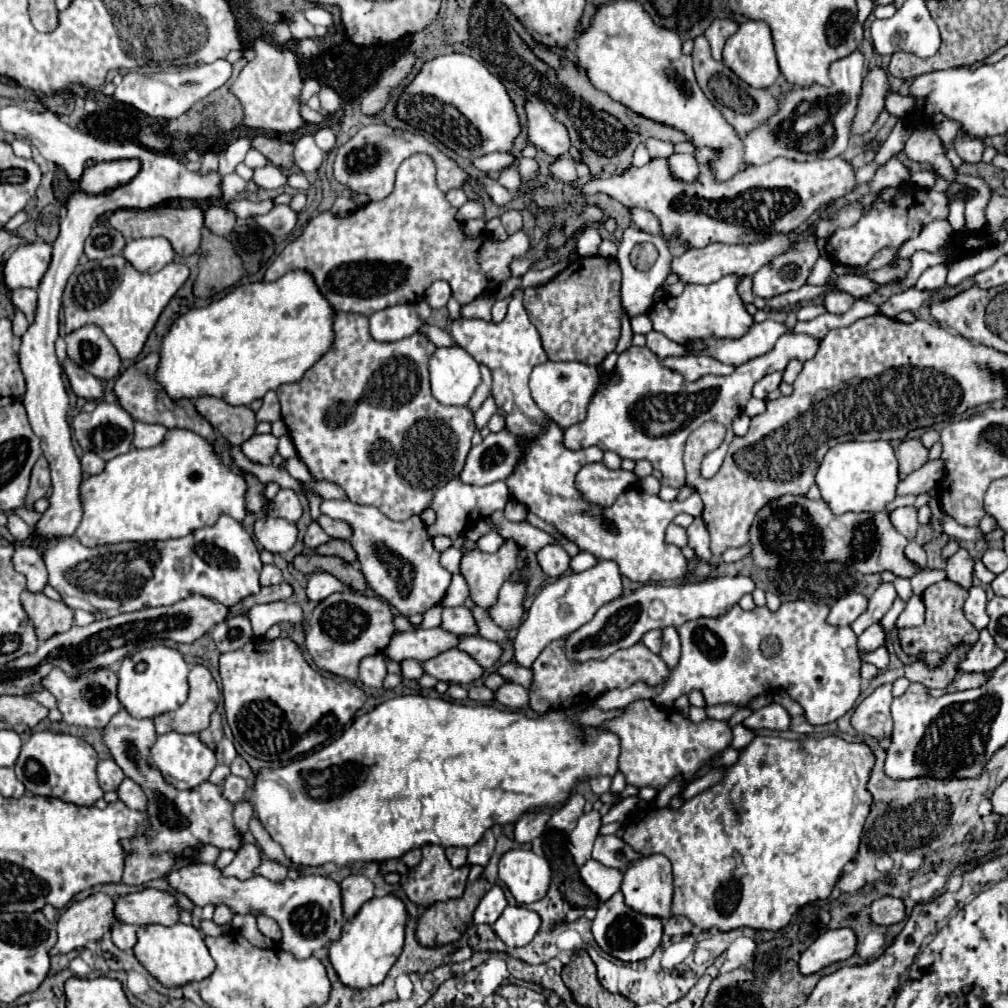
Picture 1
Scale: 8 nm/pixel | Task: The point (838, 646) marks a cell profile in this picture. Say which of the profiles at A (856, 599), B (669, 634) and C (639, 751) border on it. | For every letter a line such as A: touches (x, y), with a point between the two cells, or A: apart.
A: touches (827, 615)
B: touches (679, 649)
C: touches (659, 707)

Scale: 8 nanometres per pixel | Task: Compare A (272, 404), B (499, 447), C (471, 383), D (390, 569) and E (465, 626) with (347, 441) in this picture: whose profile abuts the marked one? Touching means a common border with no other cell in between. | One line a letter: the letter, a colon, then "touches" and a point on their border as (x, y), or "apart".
A: touches (279, 404)
B: touches (465, 460)
C: touches (430, 388)
D: touches (380, 510)
E: apart

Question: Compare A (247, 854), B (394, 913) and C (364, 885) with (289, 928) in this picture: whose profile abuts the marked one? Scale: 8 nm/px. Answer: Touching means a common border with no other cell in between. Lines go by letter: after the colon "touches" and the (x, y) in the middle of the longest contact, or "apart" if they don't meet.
A: touches (235, 877)
B: touches (337, 939)
C: touches (342, 902)

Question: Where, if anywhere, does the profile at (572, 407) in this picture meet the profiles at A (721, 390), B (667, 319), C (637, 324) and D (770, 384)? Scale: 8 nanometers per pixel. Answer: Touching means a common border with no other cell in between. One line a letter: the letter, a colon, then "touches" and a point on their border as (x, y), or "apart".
A: touches (586, 410)
B: apart
C: apart
D: apart

